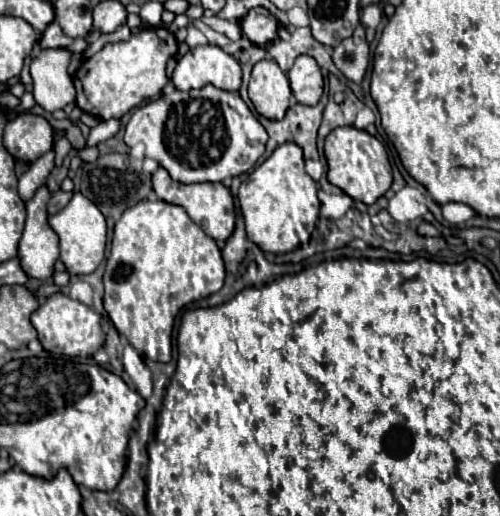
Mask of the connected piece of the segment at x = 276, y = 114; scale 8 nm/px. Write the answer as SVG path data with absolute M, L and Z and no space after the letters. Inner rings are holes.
M274 60L254 64L248 94L256 112L270 120L282 120L292 100L288 78Z

